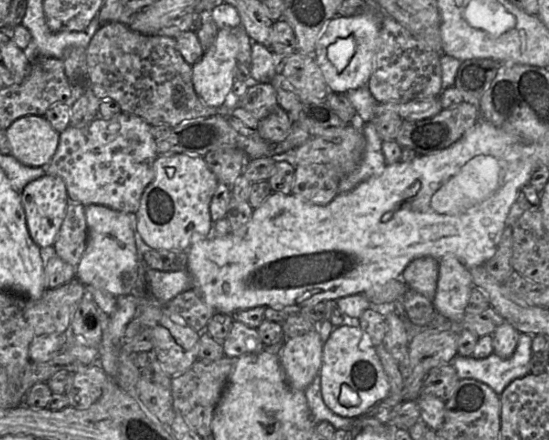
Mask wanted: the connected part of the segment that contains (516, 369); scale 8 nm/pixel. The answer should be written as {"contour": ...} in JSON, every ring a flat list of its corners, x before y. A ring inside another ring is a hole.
{"contour":[[520,333,517,347,507,359,494,352,483,359,456,354,449,364,455,368,459,379,480,381,500,396,512,381,530,373,531,342,531,334]]}

